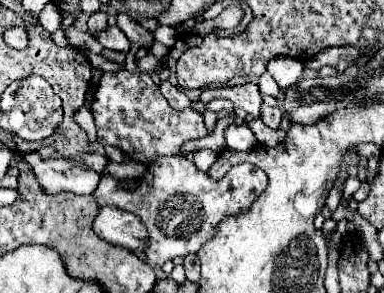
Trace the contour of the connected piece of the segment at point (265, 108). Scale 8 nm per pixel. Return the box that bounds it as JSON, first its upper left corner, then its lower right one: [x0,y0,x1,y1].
[261,105,283,129]

